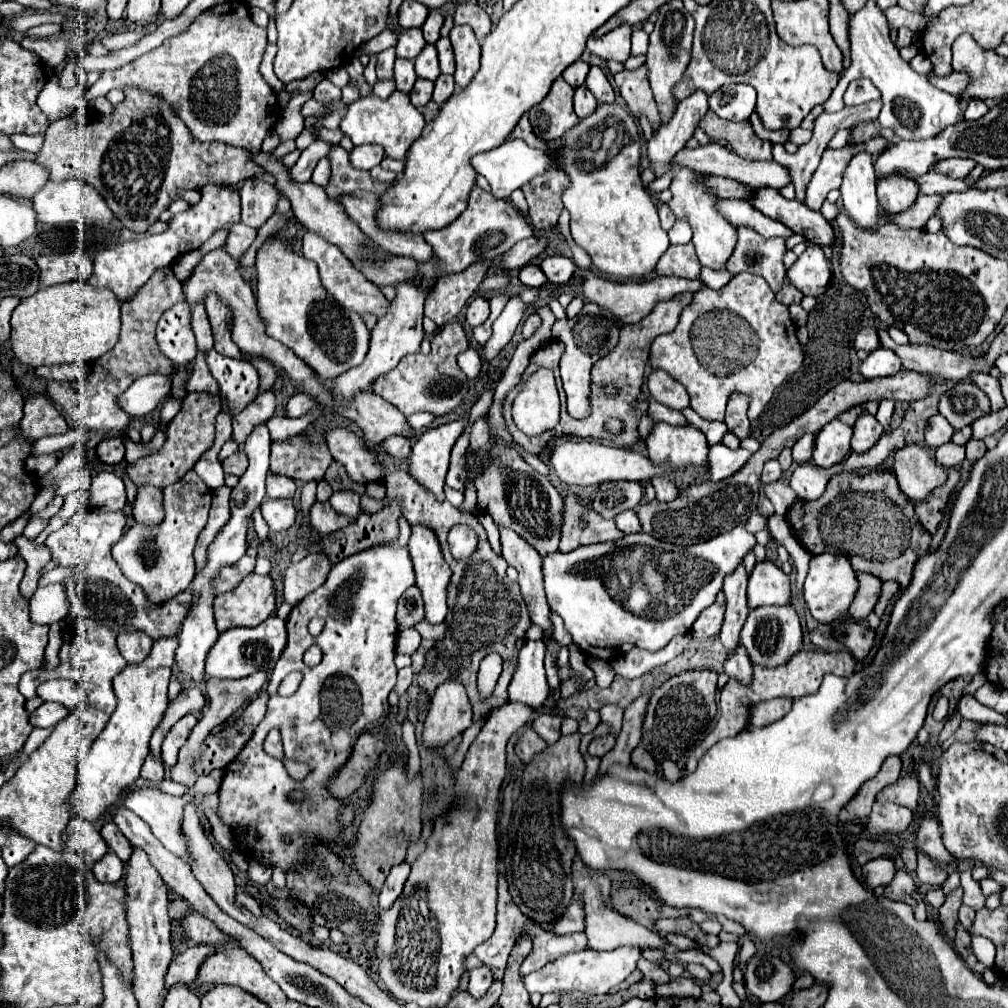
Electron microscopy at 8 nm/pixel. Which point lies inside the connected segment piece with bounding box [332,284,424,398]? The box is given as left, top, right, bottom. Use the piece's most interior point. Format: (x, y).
(400, 332)

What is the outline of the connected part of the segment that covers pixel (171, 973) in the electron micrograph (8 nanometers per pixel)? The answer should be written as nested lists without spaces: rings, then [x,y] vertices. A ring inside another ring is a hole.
[[[190,946],[188,950],[180,952],[176,956],[176,960],[170,962],[166,978],[164,978],[164,988],[166,992],[172,990],[176,984],[192,984],[198,976],[198,966],[202,964],[204,956],[208,956],[210,952],[214,952],[216,946]]]

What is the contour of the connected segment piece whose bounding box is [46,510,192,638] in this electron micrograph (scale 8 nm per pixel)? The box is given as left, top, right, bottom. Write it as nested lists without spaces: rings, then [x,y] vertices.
[[[80,510],[76,512],[60,530],[52,532],[46,538],[46,546],[52,552],[52,560],[58,566],[74,566],[78,568],[72,578],[66,578],[66,594],[70,602],[68,618],[80,616],[94,616],[104,624],[114,624],[114,632],[122,632],[122,628],[138,628],[148,632],[148,636],[170,636],[170,632],[180,632],[182,620],[186,616],[186,608],[190,608],[190,590],[180,592],[178,596],[154,604],[146,598],[144,590],[130,582],[122,570],[118,568],[116,560],[110,554],[112,544],[122,536],[126,518],[122,512],[94,512],[94,510]]]

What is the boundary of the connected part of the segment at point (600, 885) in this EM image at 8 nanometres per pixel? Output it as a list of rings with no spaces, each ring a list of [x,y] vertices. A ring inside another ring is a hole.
[[[574,860],[572,864],[572,882],[574,882],[574,898],[582,900],[584,914],[586,914],[586,928],[584,934],[588,936],[590,950],[614,950],[618,946],[636,946],[636,948],[660,948],[664,946],[664,938],[634,920],[620,916],[610,908],[610,878],[602,872],[590,872],[582,860]]]

